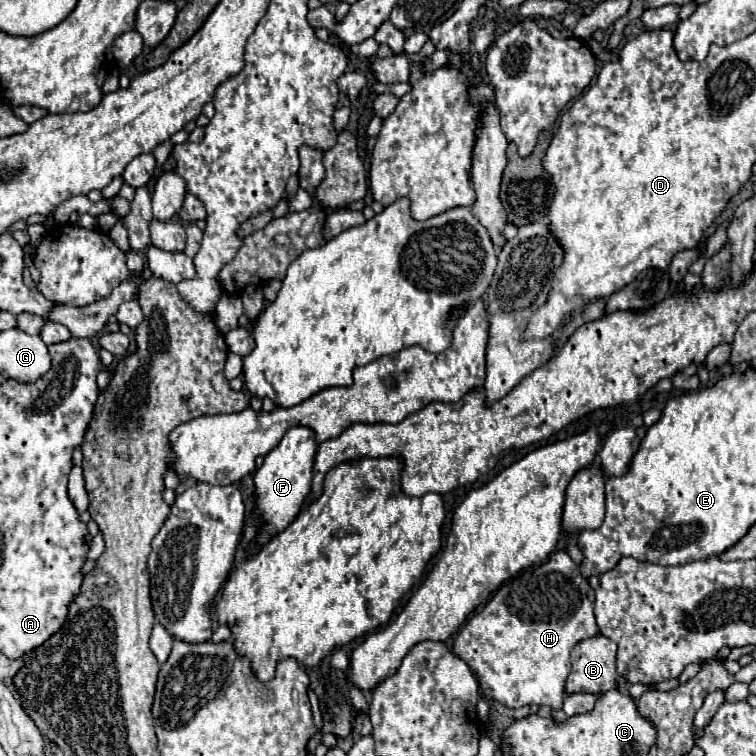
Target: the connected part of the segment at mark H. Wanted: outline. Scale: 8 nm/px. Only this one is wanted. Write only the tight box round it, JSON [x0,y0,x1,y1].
[452,551,598,709]

